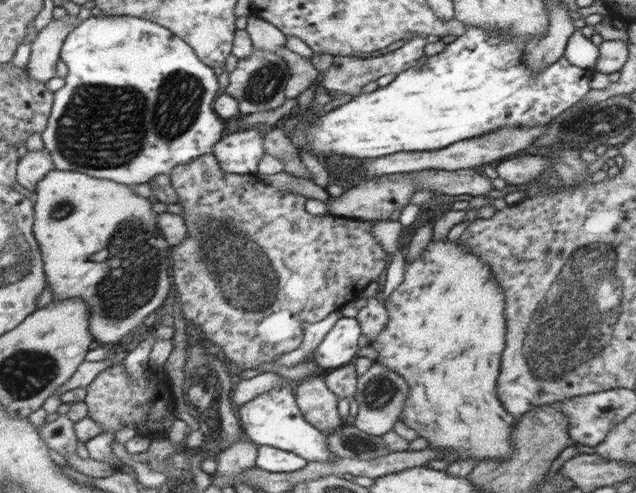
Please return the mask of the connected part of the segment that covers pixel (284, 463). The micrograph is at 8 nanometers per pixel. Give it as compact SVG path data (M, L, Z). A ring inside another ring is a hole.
M259 446L257 467L272 473L292 473L300 471L308 461L292 451L284 451L272 446Z

